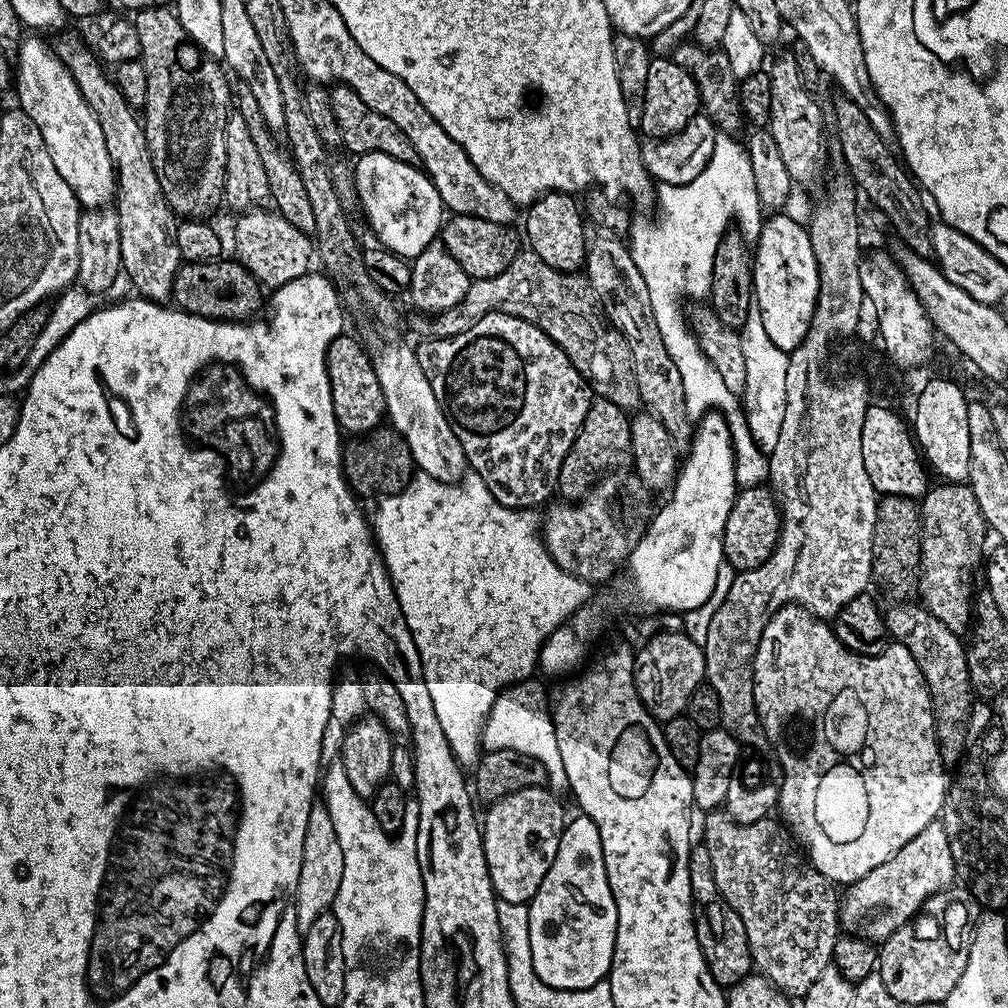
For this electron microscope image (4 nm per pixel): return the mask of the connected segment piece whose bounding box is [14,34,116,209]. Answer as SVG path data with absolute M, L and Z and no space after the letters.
M32 34L21 39L20 51L14 56L14 93L20 99L19 111L25 112L38 126L42 142L54 162L54 170L66 178L85 209L103 208L116 195L116 172L112 169L106 138L98 118L90 110L78 82L56 57L55 51Z

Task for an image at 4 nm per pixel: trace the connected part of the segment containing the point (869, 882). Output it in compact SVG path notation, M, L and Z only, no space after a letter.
M939 819L930 822L922 834L910 838L894 858L882 862L882 866L874 866L870 874L866 874L860 880L860 886L854 886L854 890L846 890L838 904L838 924L847 935L857 936L863 940L883 942L894 934L902 925L907 924L913 916L917 915L939 892L951 889L952 880L957 879L954 866L954 854L950 854L950 838L946 838L946 830Z

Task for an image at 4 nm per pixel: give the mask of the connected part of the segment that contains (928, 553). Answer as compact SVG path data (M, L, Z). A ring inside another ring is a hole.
M940 482L929 487L920 505L920 566L918 569L919 599L938 622L951 630L963 633L968 619L974 616L974 595L968 585L972 567L982 560L980 547L984 544L986 525L984 515L974 498L974 490L967 482Z

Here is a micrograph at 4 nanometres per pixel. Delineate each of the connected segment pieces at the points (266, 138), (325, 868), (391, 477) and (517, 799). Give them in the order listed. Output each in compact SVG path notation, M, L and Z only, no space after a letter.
M237 83L234 88L234 108L246 118L246 126L250 130L250 138L254 138L254 146L258 146L258 155L262 157L262 166L266 170L266 178L270 181L270 200L275 211L280 213L290 226L298 226L298 230L314 233L314 210L310 207L310 198L306 194L306 186L302 186L302 174L298 174L296 163L291 155L275 140L274 132L268 128L263 120L262 112L258 108L257 99L254 98L250 86Z
M322 802L313 803L310 818L306 818L306 842L302 842L302 871L298 873L298 886L294 897L297 933L310 930L313 922L331 909L338 894L338 886L342 886L343 869L342 846L338 842L334 822Z
M381 426L374 432L367 433L363 438L352 438L343 445L342 463L344 476L348 486L357 497L376 496L383 498L398 494L410 481L417 471L415 461L412 460L410 446L407 445L402 434L391 426Z
M543 788L518 790L506 798L497 800L482 816L484 853L490 870L492 888L500 900L511 904L527 904L542 886L546 870L558 854L560 835L564 833L566 815L557 793Z

